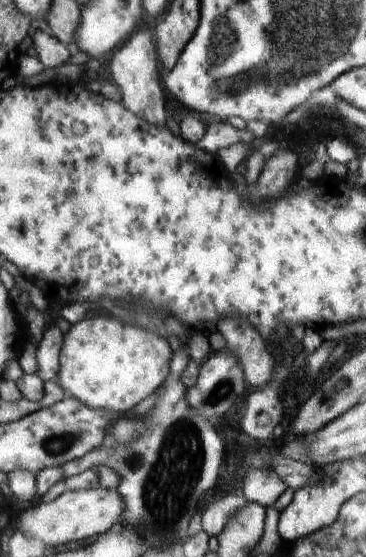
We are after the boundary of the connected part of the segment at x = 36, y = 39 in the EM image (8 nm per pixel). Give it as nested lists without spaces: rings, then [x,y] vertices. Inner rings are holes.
[[[47,30],[36,31],[32,41],[31,53],[39,58],[45,68],[57,68],[71,56],[70,50]]]

